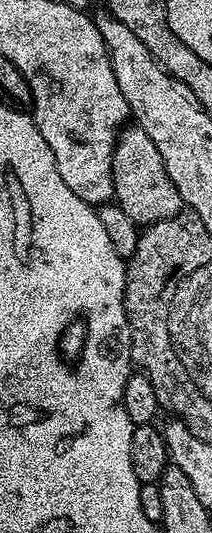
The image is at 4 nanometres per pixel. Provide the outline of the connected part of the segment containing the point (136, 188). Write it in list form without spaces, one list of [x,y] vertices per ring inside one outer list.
[[[130,125],[118,136],[114,147],[112,161],[112,177],[114,178],[114,199],[118,207],[128,213],[128,217],[139,228],[145,229],[151,223],[159,223],[183,210],[184,204],[176,185],[168,177],[168,169],[164,169],[164,161],[160,157],[160,149],[152,145],[152,137],[144,133],[137,125]]]

